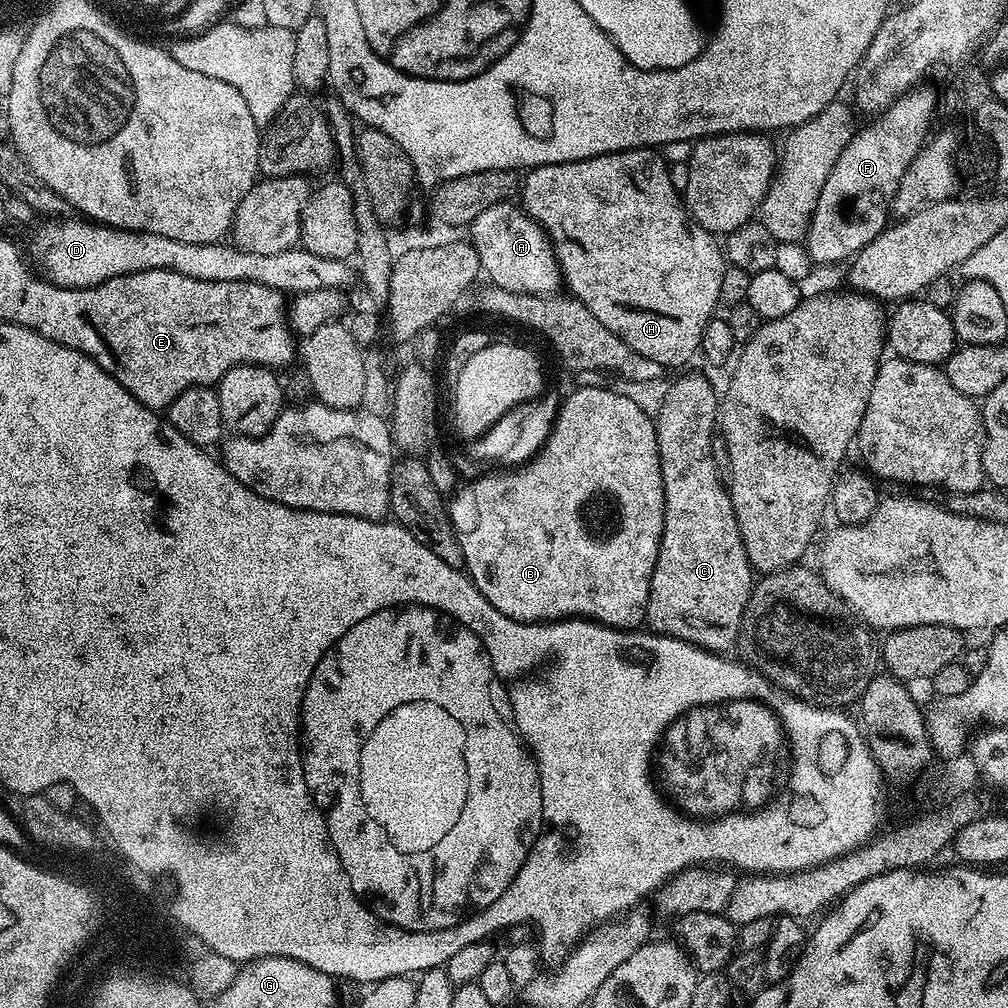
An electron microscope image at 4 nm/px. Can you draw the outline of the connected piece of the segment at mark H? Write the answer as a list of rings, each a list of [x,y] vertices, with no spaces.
[[[631,148],[625,152],[607,152],[601,156],[591,156],[588,160],[575,160],[565,164],[547,164],[541,168],[533,168],[522,180],[522,207],[533,220],[537,220],[540,227],[548,234],[552,241],[552,249],[556,261],[560,263],[560,275],[563,283],[568,284],[567,291],[573,297],[585,304],[590,313],[602,322],[606,329],[613,331],[627,346],[632,347],[638,354],[646,354],[646,358],[654,358],[665,370],[672,368],[683,369],[683,364],[700,351],[702,330],[706,330],[709,320],[713,319],[715,308],[720,304],[722,290],[722,274],[726,267],[725,253],[721,245],[716,245],[717,237],[706,231],[704,227],[693,220],[684,206],[678,184],[672,181],[668,173],[668,164],[659,156],[659,151],[650,148]]]

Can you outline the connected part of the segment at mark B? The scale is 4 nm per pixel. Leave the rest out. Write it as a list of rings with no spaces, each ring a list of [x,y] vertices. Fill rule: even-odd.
[[[580,388],[577,392],[570,393],[568,397],[566,395],[563,397],[560,410],[556,416],[556,421],[540,451],[523,466],[517,467],[515,470],[504,470],[501,472],[504,472],[501,476],[488,476],[486,478],[480,476],[477,480],[470,481],[469,484],[461,483],[459,487],[452,492],[446,504],[448,519],[452,522],[452,528],[456,531],[456,537],[458,538],[460,549],[464,555],[463,567],[466,569],[467,575],[470,577],[472,583],[476,585],[477,590],[480,591],[481,594],[484,595],[484,597],[486,597],[502,614],[506,614],[515,620],[522,620],[525,622],[547,622],[561,618],[587,618],[589,620],[597,620],[600,624],[608,624],[612,628],[627,628],[629,630],[639,629],[646,620],[648,595],[650,594],[650,578],[652,577],[652,571],[656,565],[658,550],[660,549],[660,535],[664,529],[662,470],[660,469],[660,455],[658,454],[658,442],[656,441],[656,425],[653,417],[644,413],[642,409],[638,407],[637,403],[632,402],[630,398],[624,397],[622,393],[612,388]]]

